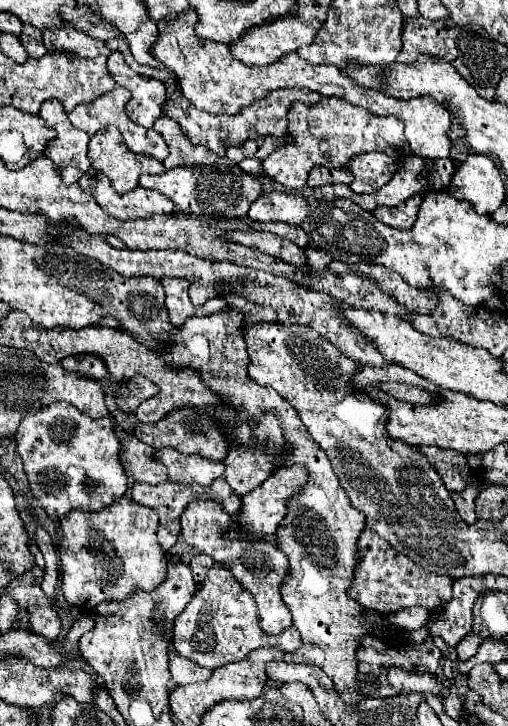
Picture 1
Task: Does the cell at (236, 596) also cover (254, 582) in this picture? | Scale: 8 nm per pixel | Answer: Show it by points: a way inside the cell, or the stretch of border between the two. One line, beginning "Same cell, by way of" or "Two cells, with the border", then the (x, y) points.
Two cells, with the border (228, 568), (232, 575), (244, 586), (244, 589), (253, 595), (253, 598), (256, 600), (258, 615)

